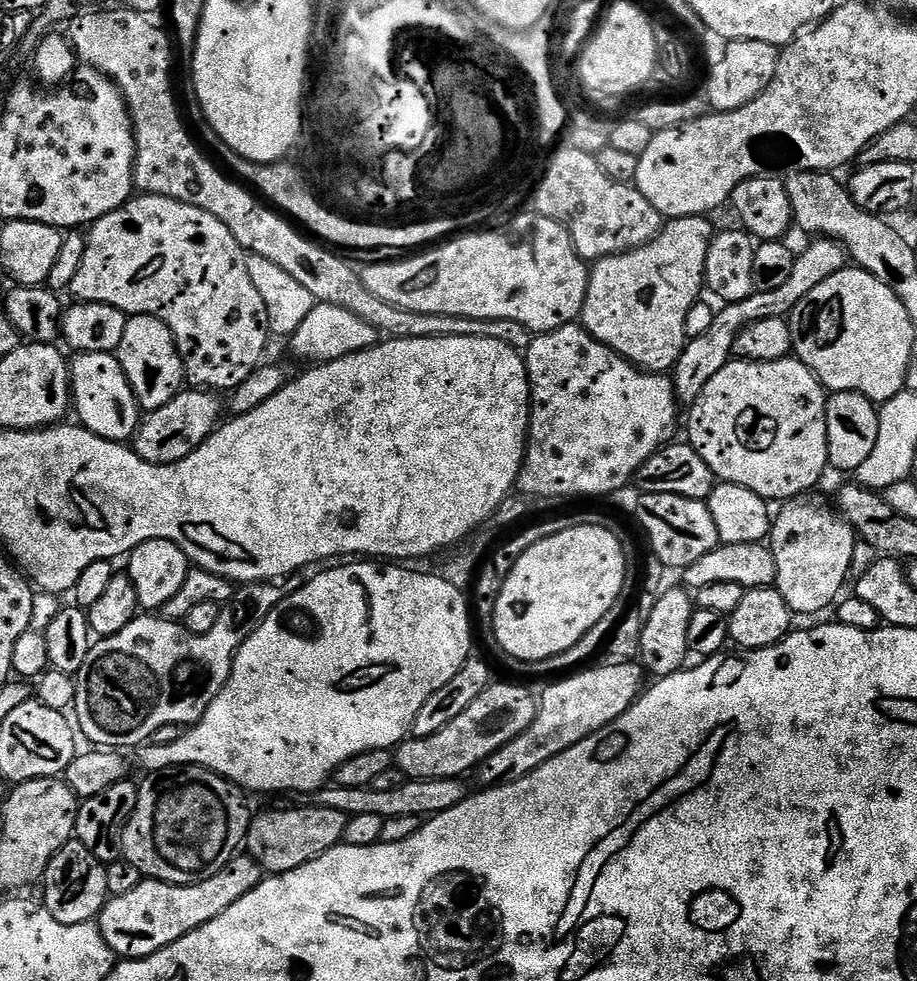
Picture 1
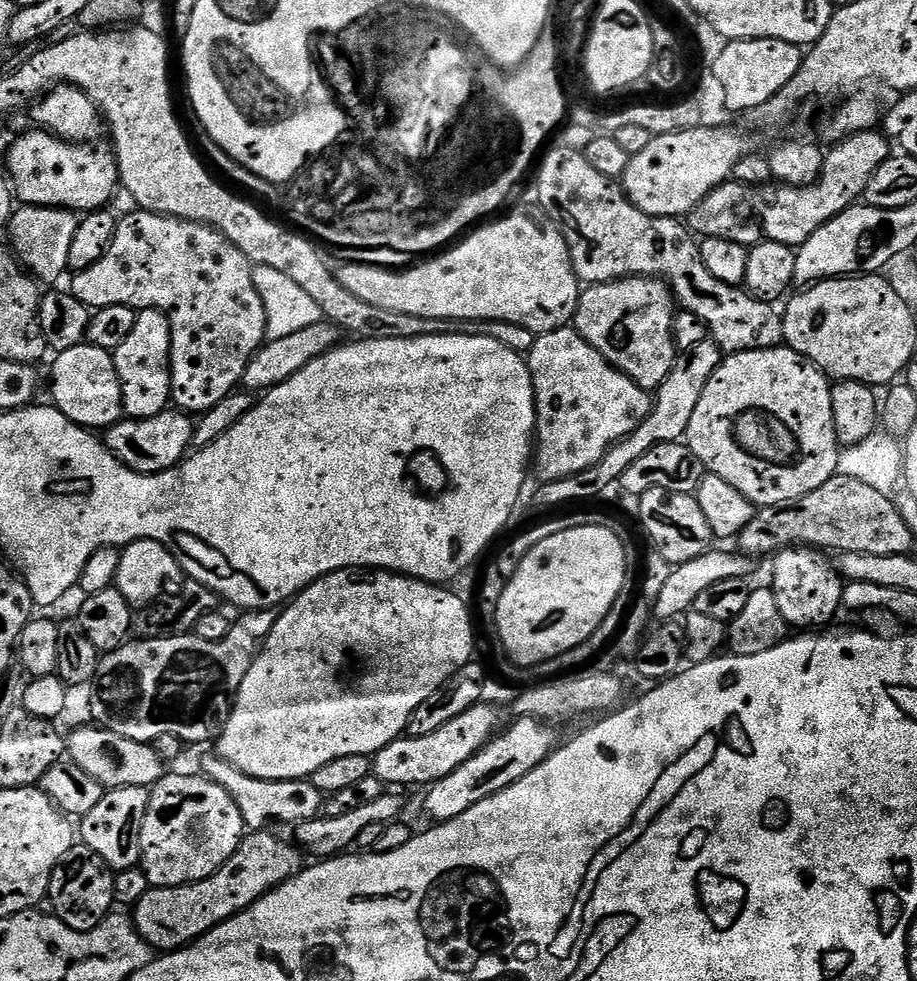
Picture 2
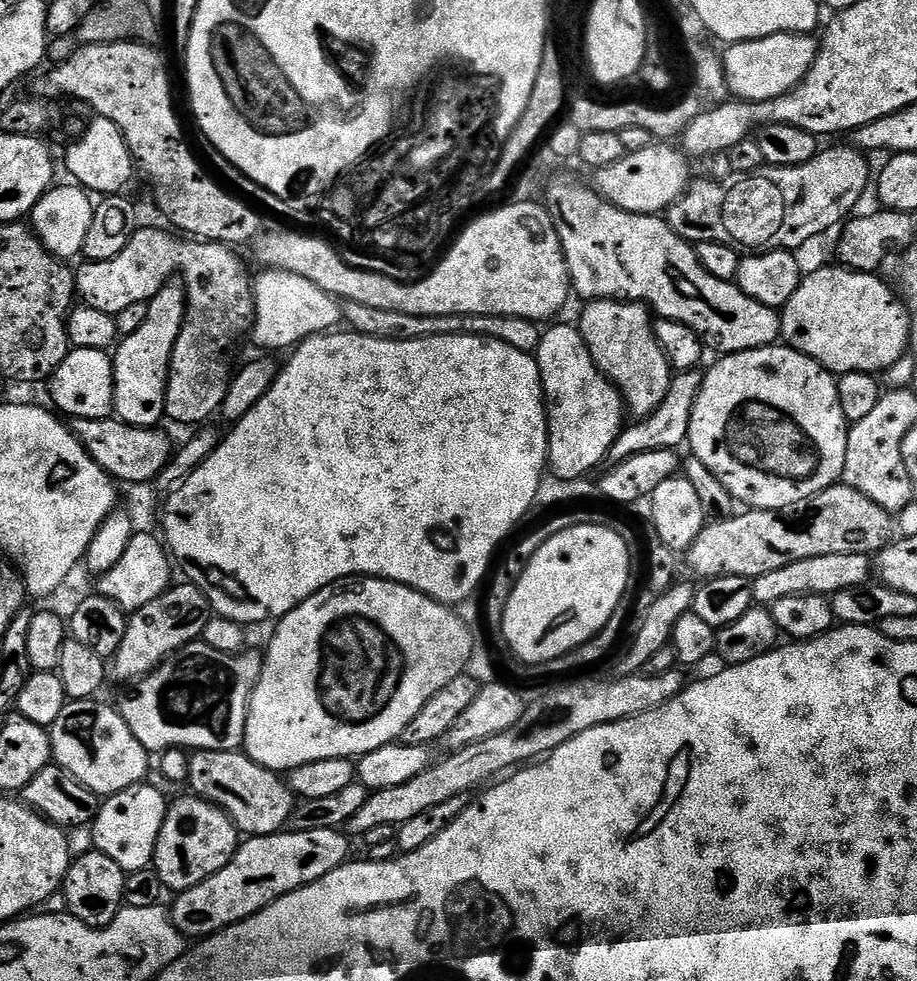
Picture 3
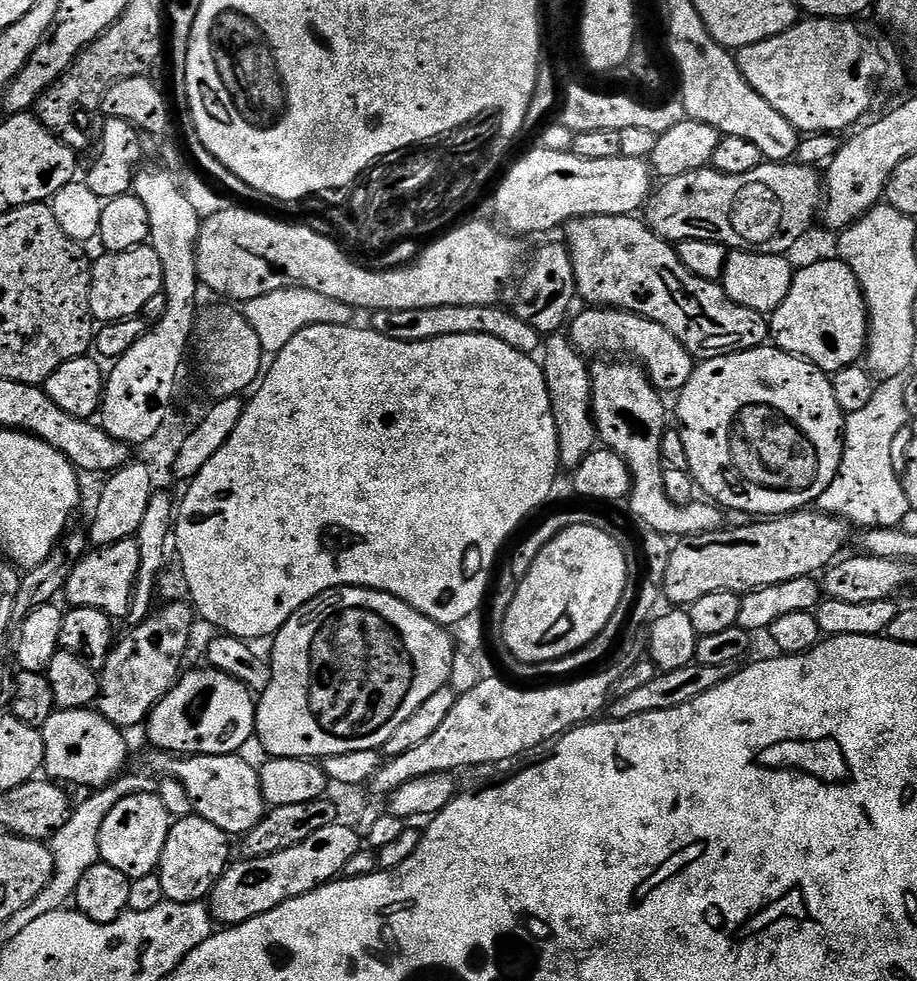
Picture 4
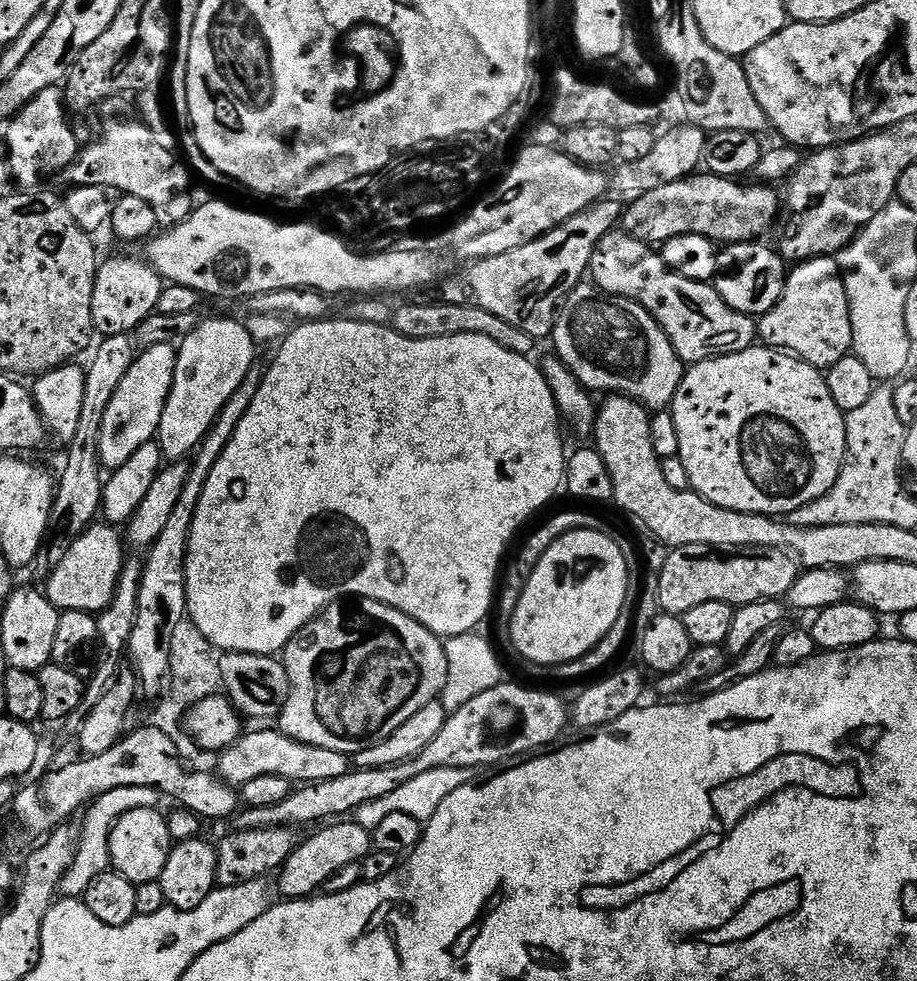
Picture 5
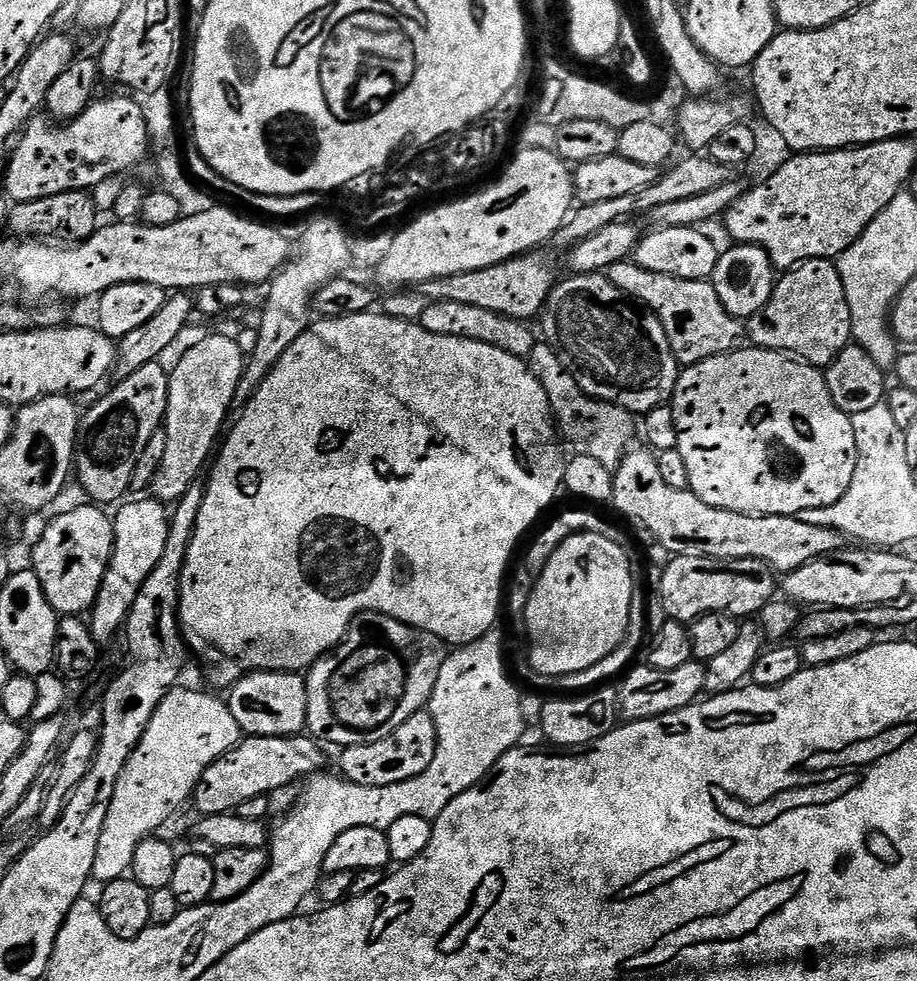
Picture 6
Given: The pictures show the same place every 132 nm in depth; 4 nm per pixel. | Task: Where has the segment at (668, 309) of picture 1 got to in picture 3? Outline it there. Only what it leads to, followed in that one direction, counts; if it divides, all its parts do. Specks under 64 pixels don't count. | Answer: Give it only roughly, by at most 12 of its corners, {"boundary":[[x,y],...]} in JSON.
{"boundary":[[589,300],[593,362],[636,418],[658,410],[674,369],[648,305]]}

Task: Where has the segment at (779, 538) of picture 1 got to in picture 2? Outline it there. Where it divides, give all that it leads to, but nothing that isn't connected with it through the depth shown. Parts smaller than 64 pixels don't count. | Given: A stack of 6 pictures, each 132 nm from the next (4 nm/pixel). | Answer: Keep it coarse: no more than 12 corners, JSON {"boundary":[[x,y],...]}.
{"boundary":[[823,551],[775,553],[770,587],[793,629],[816,630],[844,602]]}

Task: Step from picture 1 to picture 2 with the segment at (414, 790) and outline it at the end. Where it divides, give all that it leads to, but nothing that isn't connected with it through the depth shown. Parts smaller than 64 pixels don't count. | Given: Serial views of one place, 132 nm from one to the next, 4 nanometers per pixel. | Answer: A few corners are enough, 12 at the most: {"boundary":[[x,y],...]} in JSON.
{"boundary":[[218,754],[203,775],[218,782],[248,830],[295,826],[324,810],[307,780],[254,778]]}

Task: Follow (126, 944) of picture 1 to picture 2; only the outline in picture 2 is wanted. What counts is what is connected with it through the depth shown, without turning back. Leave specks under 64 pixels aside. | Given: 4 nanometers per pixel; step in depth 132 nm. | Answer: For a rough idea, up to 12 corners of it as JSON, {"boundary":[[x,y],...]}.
{"boundary":[[268,830],[245,835],[210,878],[149,887],[138,934],[167,954],[301,871]]}

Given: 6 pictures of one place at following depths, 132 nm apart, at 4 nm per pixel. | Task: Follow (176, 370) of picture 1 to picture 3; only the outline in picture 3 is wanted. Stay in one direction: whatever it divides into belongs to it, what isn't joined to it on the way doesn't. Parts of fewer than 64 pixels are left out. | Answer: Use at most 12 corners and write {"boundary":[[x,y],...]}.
{"boundary":[[180,282],[148,301],[115,345],[115,419],[155,428],[188,295]]}

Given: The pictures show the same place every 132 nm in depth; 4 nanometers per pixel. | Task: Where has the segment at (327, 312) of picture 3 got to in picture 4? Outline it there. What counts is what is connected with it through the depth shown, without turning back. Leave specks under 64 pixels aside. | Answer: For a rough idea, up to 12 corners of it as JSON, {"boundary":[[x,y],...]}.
{"boundary":[[279,288],[242,311],[268,354],[310,326],[346,326],[354,310]]}

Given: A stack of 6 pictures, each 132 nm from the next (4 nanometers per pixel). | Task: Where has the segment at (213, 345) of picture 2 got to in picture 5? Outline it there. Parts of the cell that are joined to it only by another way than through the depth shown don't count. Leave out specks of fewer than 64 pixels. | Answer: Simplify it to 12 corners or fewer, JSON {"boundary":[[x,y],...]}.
{"boundary":[[143,259],[99,265],[92,327],[132,334],[159,306],[162,278]]}

